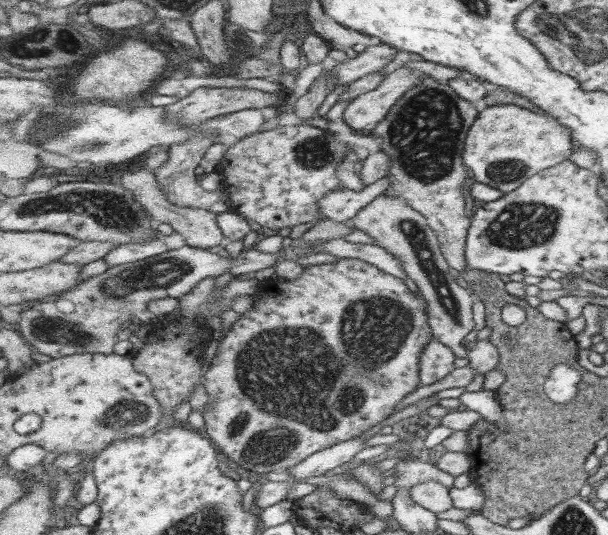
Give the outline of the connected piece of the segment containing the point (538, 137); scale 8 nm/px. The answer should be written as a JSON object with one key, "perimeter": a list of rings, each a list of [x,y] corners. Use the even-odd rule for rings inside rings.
{"perimeter":[[[499,104],[486,108],[480,114],[480,121],[476,121],[470,137],[467,139],[465,149],[465,164],[474,171],[473,175],[478,182],[487,183],[496,189],[512,193],[525,179],[530,180],[536,173],[554,168],[563,161],[570,160],[575,152],[575,141],[572,130],[567,125],[562,125],[559,119],[548,117],[548,114],[540,114],[514,104]]]}

